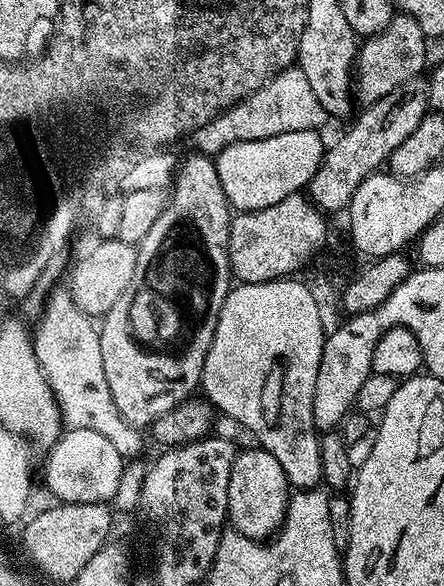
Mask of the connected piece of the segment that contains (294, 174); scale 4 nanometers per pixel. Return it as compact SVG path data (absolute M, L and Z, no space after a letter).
M306 129L228 145L214 163L229 205L239 213L257 212L305 189L326 151L320 135L318 130Z

